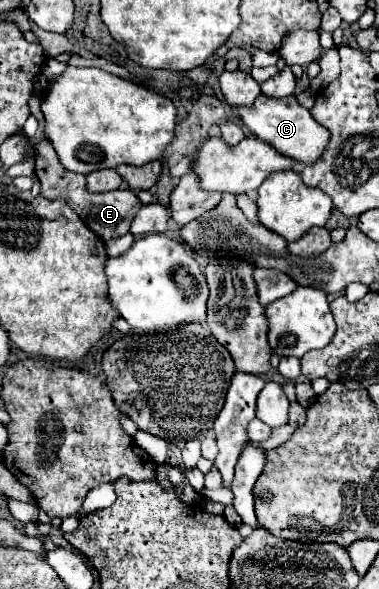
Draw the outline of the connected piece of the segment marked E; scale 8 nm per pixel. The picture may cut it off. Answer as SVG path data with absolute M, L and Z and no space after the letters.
M42 141L40 145L36 145L36 177L42 185L40 195L44 195L46 199L64 199L84 219L84 223L88 223L88 227L96 231L96 235L100 235L104 241L126 235L130 231L130 223L134 215L142 207L140 199L130 189L116 189L108 193L88 193L84 175L64 169L60 165L60 159L54 147L48 141Z

